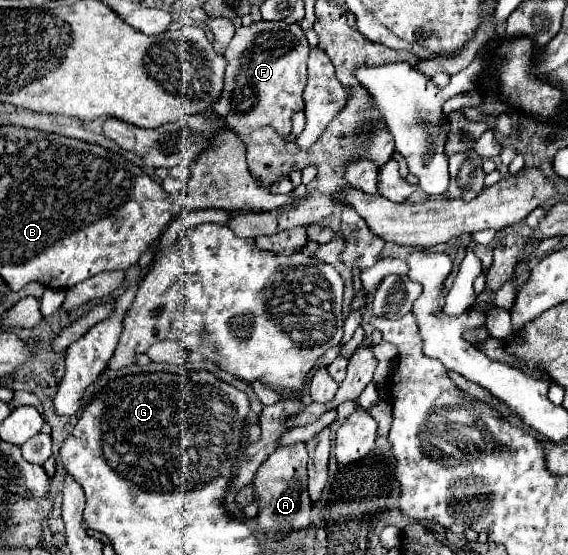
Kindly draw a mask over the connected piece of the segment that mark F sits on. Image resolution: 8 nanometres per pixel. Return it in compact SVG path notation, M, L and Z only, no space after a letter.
M260 20L248 28L236 28L234 38L224 52L228 66L224 92L218 104L214 104L216 114L242 136L264 126L272 126L278 134L288 136L292 130L292 114L302 110L308 54L310 46L300 24Z

